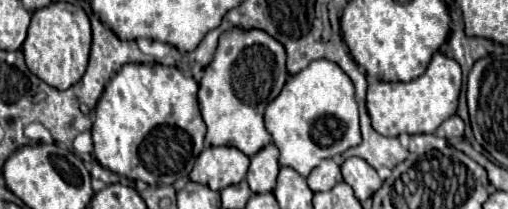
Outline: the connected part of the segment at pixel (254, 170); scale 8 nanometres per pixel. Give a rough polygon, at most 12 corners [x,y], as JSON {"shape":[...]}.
{"shape":[[265,145],[251,157],[247,183],[253,193],[275,189],[279,149]]}

